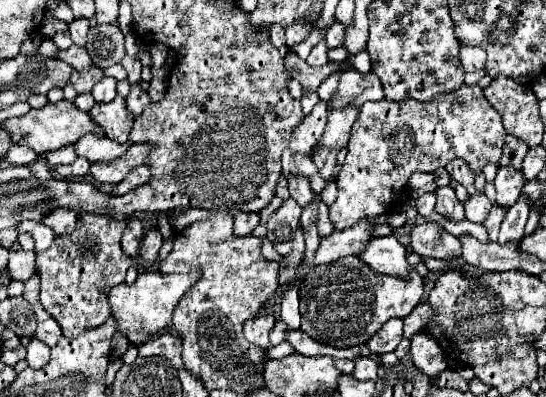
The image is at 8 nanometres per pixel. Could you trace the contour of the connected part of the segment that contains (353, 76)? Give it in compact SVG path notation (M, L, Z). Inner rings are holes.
M343 70L339 80L339 92L327 102L327 108L343 108L353 104L357 108L363 106L367 100L381 100L383 98L383 84L375 72L361 74L357 70Z

